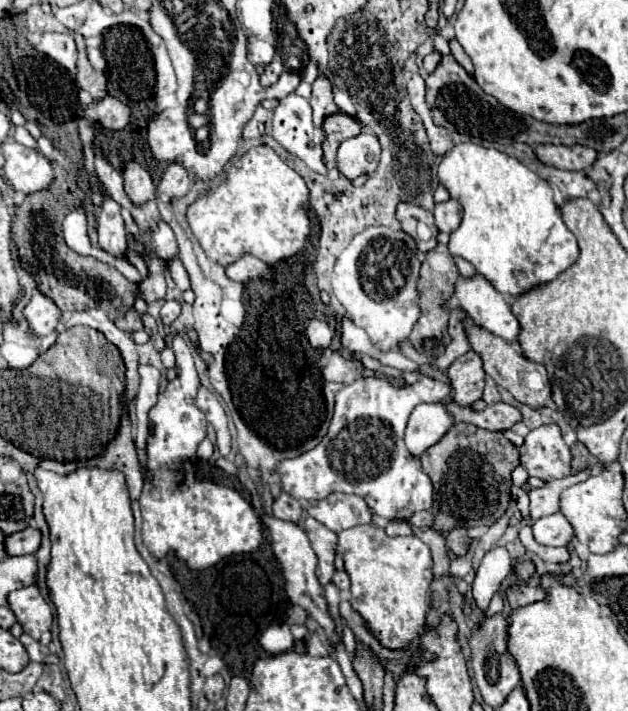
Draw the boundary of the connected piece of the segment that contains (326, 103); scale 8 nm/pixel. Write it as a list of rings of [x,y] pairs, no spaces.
[[[323,75],[313,83],[313,95],[311,95],[311,107],[313,107],[313,123],[321,129],[321,123],[337,111],[337,105],[333,103],[331,95],[331,83]]]

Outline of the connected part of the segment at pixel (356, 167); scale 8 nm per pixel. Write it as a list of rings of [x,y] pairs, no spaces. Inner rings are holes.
[[[369,133],[355,135],[353,139],[345,139],[337,151],[337,169],[349,179],[357,179],[359,175],[371,175],[377,169],[381,155],[379,139]]]

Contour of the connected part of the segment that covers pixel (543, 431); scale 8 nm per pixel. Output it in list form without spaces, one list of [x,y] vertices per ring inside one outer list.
[[[557,425],[531,429],[519,451],[521,467],[525,467],[531,477],[553,481],[571,475],[571,451]]]

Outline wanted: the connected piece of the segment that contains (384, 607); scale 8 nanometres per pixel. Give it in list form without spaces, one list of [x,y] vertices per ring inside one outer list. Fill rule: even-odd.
[[[359,525],[339,535],[337,553],[345,559],[345,569],[351,577],[353,607],[369,623],[377,639],[389,647],[409,647],[421,633],[429,611],[427,597],[433,581],[429,547],[417,537],[387,537],[375,525]]]

